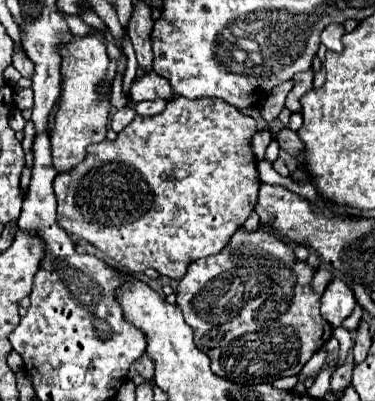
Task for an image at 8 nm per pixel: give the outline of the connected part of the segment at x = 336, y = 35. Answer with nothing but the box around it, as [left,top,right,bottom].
[322,24,346,52]

